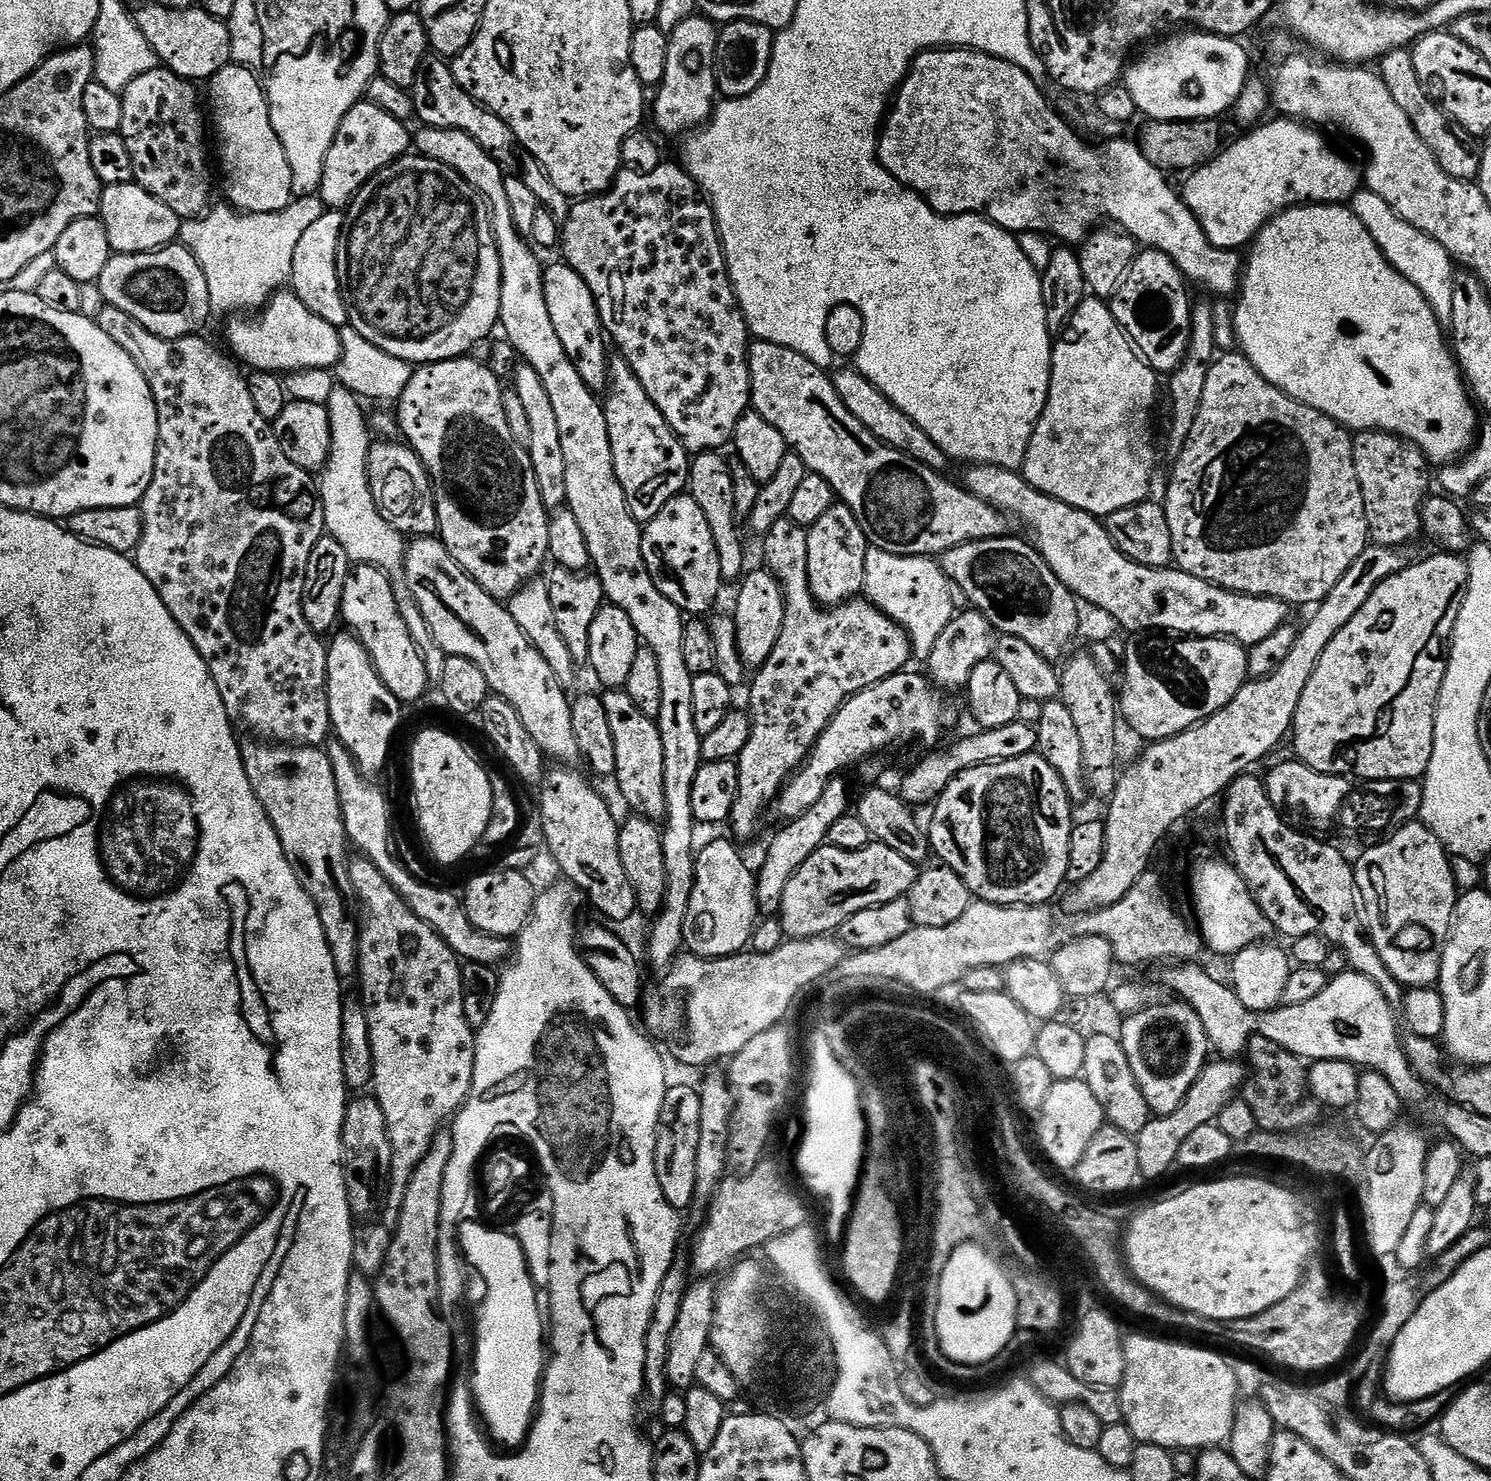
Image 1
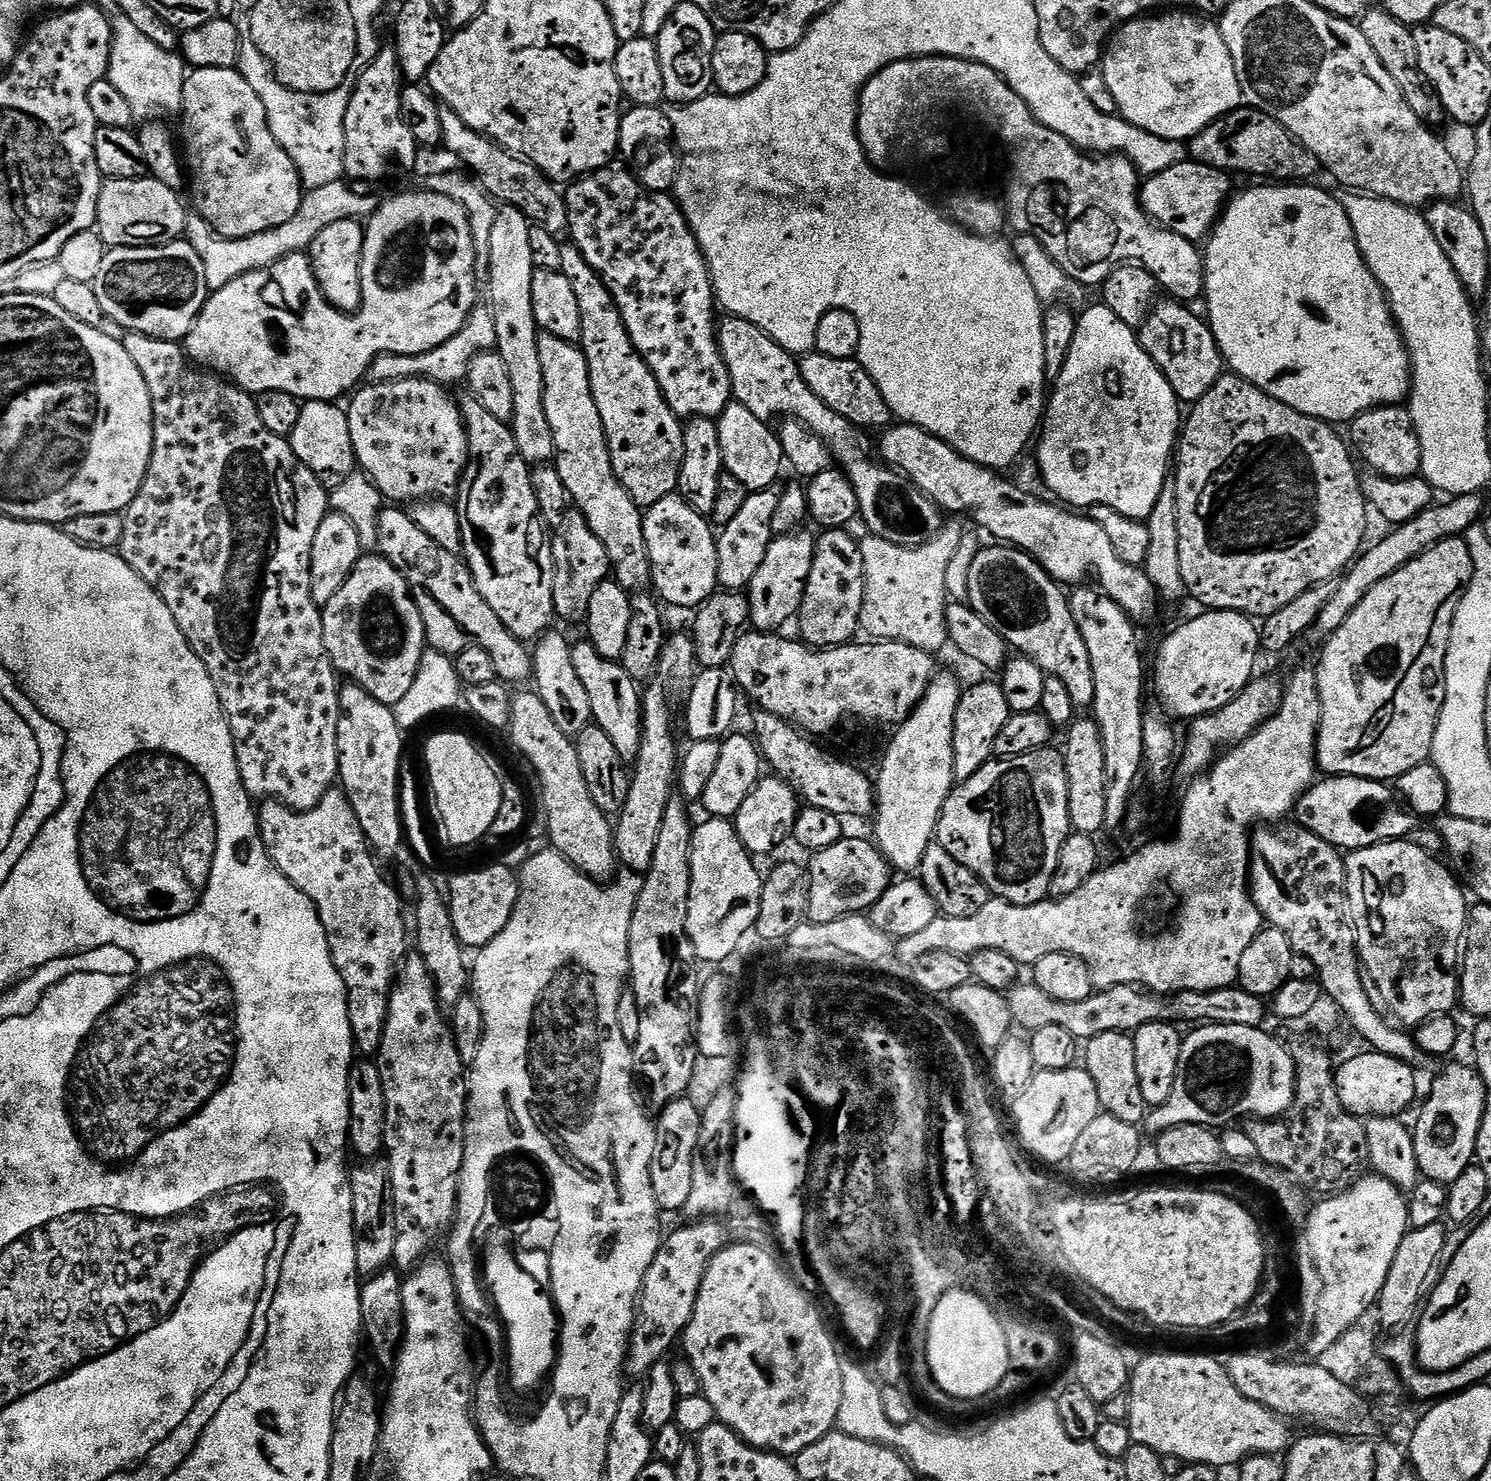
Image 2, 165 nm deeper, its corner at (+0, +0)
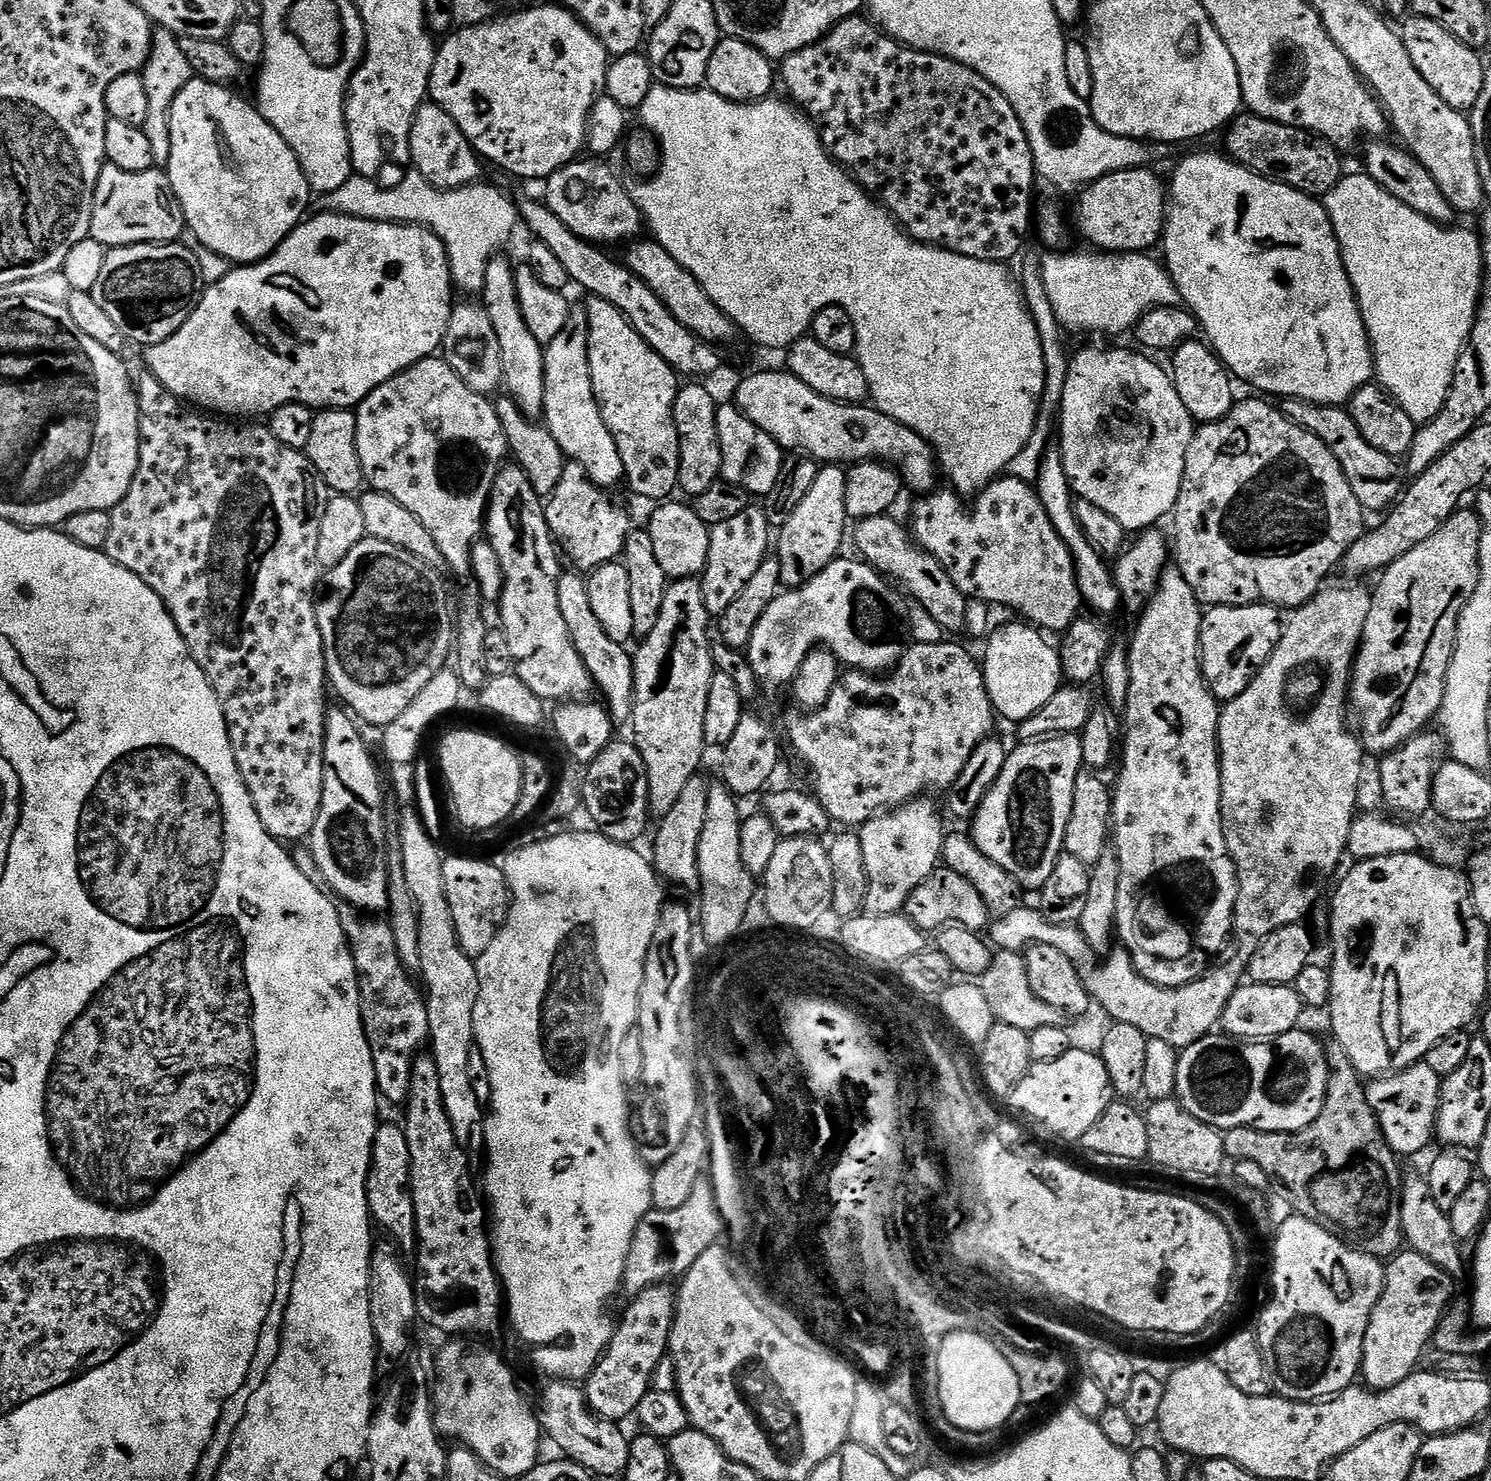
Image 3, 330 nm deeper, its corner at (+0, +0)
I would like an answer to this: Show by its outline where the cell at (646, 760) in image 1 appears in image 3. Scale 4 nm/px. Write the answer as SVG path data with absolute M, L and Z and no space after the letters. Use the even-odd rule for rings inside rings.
M564 570L558 582L558 610L562 610L562 618L566 621L566 630L570 630L570 638L574 642L574 650L582 658L585 670L590 674L593 685L604 697L602 703L608 709L609 716L617 725L627 725L632 719L632 695L634 694L634 656L623 644L614 642L602 622L590 607L588 581L575 570Z

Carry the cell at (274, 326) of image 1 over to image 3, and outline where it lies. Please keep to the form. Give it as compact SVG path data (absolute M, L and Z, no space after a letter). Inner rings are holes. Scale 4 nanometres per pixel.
M325 211L323 215L297 224L296 229L265 260L260 260L257 264L233 267L226 278L222 278L217 284L207 285L204 297L200 299L188 321L173 336L147 349L147 371L153 372L168 392L173 392L180 400L205 413L219 414L224 418L264 418L283 404L306 404L313 410L352 410L375 388L418 361L429 359L435 353L432 351L435 348L437 351L443 345L454 307L454 285L447 246L438 234L420 224L366 221L360 217L341 216L340 213L331 211Z

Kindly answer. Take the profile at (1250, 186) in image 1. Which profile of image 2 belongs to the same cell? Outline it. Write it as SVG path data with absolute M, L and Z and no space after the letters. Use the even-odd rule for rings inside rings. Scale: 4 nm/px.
M1189 158L1182 164L1162 170L1162 174L1147 177L1140 186L1140 207L1150 219L1162 228L1193 242L1207 241L1233 195L1233 177Z

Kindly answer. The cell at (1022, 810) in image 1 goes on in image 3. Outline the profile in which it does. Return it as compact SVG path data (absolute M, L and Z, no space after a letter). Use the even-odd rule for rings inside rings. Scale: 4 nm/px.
M1073 734L1070 736L1049 736L1035 742L1020 742L1017 745L1016 749L1011 749L1008 752L1006 762L1002 766L1002 774L998 774L994 786L986 794L986 798L982 798L975 816L972 817L970 821L970 835L978 846L978 850L982 850L982 854L986 854L986 858L990 858L990 862L996 862L998 866L1002 866L1002 870L1006 870L1006 874L1010 874L1020 883L1021 889L1028 890L1028 888L1032 888L1032 890L1038 890L1046 882L1046 878L1050 878L1050 873L1054 871L1054 862L1058 862L1060 853L1064 851L1066 822L1070 822L1070 806L1074 806L1074 782L1084 768L1082 742L1079 735Z

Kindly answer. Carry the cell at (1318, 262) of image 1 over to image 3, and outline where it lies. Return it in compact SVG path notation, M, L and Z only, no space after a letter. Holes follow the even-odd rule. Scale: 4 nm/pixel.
M1223 151L1192 152L1172 172L1172 184L1167 185L1168 215L1164 217L1163 263L1173 283L1181 292L1181 298L1187 311L1200 323L1203 335L1213 352L1220 358L1221 364L1237 381L1245 380L1257 388L1257 393L1272 398L1291 398L1304 400L1308 404L1347 405L1352 395L1364 384L1374 380L1374 361L1372 344L1368 341L1368 331L1360 313L1360 307L1354 294L1354 286L1346 274L1344 260L1340 257L1340 243L1334 234L1334 226L1328 217L1328 211L1315 196L1307 196L1285 184L1279 184L1251 172L1246 166L1236 163Z

